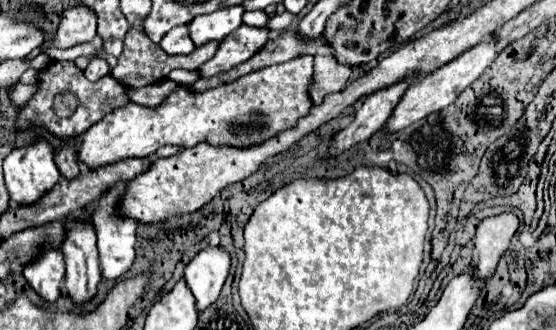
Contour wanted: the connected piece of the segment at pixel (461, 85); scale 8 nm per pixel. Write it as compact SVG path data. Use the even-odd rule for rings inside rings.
M489 38L487 42L481 42L481 46L477 44L475 48L467 50L465 54L461 54L461 58L455 58L453 62L441 66L437 72L433 72L429 76L423 76L423 78L417 78L405 90L403 98L399 100L399 104L393 110L391 118L387 120L385 132L389 132L389 134L399 132L399 130L407 128L409 124L413 124L413 122L417 122L417 120L421 120L421 118L425 118L425 116L429 116L433 112L439 112L439 110L447 108L449 104L453 104L457 100L457 96L461 94L461 90L465 90L469 84L473 84L481 76L481 72L497 58L499 50L501 50L501 46L493 38Z

